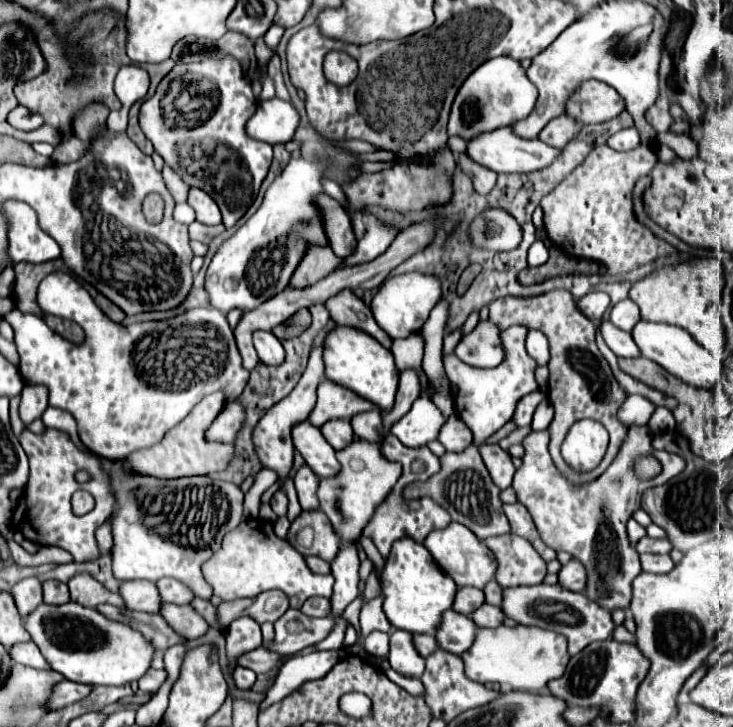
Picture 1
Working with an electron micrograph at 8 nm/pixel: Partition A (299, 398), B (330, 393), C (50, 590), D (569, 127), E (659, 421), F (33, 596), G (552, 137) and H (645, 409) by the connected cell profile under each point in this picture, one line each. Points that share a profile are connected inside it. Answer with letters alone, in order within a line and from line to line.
A
B
C
D G
E
F
H

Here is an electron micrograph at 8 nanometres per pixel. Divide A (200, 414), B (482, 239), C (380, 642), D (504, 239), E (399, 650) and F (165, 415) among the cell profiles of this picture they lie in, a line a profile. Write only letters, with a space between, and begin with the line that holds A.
A
B D
C
E
F

